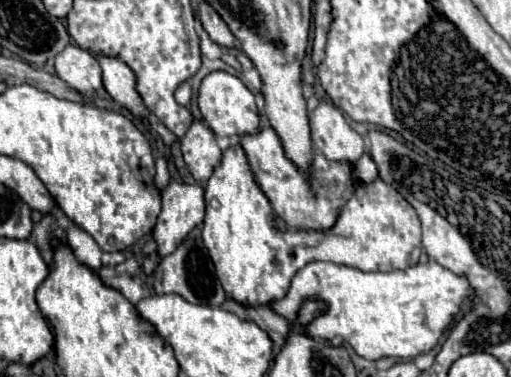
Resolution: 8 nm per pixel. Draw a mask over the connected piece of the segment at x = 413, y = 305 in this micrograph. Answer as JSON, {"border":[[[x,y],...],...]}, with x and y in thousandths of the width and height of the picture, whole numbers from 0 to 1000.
{"border":[[[849,687],[834,703],[818,698],[791,719],[763,724],[712,724],[677,703],[607,692],[571,735],[560,788],[528,798],[524,820],[571,862],[599,793],[634,798],[642,820],[599,862],[599,889],[634,905],[665,894],[720,958],[748,947],[802,952],[841,931],[857,910],[885,841],[896,830],[896,814],[920,782],[924,767],[912,735],[888,729]]]}

